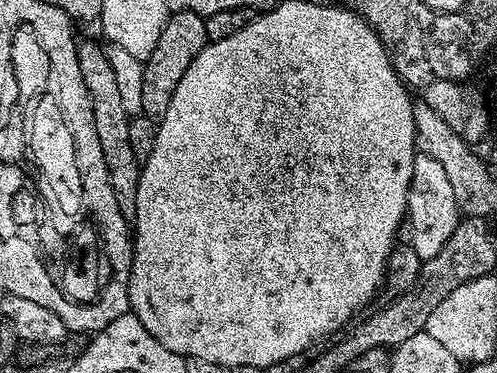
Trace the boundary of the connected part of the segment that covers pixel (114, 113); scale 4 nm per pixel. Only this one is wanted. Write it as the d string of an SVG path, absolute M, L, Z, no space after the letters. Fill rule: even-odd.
M80 41L73 61L79 65L79 78L87 89L88 100L91 101L89 122L91 118L91 126L95 129L94 141L101 144L101 156L107 169L107 183L113 188L113 196L117 196L117 208L121 210L124 218L134 219L141 162L133 156L133 148L129 148L131 118L121 104L121 95L117 93L117 80L113 77L113 70L109 68L109 62L100 43Z

